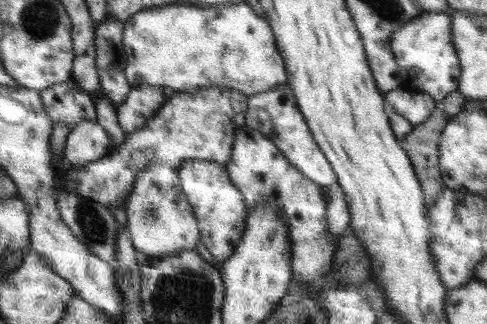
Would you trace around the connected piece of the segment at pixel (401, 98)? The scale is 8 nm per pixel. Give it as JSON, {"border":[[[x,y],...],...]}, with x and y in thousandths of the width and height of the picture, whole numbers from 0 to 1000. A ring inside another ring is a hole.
{"border":[[[823,265],[786,296],[797,343],[825,355],[848,386],[871,377],[887,340],[899,333],[899,315],[883,290],[842,284]]]}

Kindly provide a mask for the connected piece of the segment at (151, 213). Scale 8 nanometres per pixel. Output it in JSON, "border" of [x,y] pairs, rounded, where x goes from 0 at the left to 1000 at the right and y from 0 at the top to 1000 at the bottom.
{"border":[[[308,506],[279,543],[255,636],[259,704],[267,713],[269,750],[279,775],[329,796],[366,784],[378,769],[402,769],[411,741],[407,679],[368,568],[363,522],[333,506]]]}

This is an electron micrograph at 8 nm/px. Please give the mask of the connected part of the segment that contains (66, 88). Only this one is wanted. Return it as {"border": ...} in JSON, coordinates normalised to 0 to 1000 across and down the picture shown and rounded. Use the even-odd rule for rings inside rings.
{"border":[[[148,241],[119,262],[107,262],[82,290],[107,383],[136,380],[140,398],[148,404],[172,367],[189,373],[199,367],[197,299],[168,281]]]}

